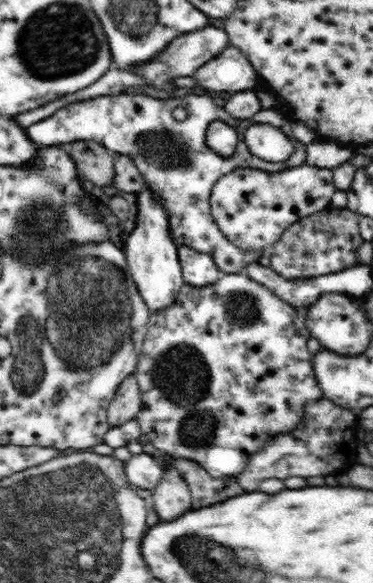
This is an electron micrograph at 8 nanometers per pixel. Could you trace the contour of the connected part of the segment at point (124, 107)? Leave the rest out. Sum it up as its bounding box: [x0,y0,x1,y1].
[25,93,307,273]

